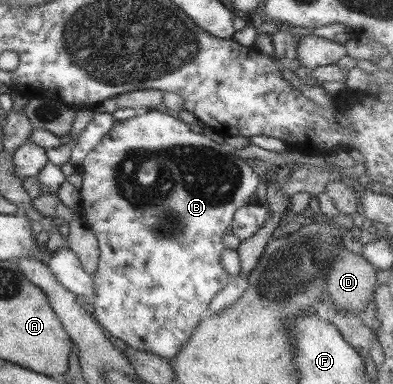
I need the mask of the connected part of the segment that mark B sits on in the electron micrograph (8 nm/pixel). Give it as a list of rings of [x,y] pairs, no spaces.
[[[156,109],[140,110],[133,117],[116,120],[100,143],[88,152],[76,169],[82,175],[81,188],[78,190],[78,206],[82,213],[82,220],[97,239],[99,249],[97,268],[91,275],[93,283],[92,316],[108,335],[124,341],[127,346],[136,351],[157,355],[170,363],[170,359],[174,359],[174,356],[194,333],[210,300],[230,280],[230,275],[224,271],[221,262],[221,253],[225,248],[222,245],[222,235],[227,232],[226,227],[231,225],[236,208],[252,203],[260,195],[262,187],[258,182],[258,176],[248,166],[247,161],[239,159],[234,154],[233,148],[228,144],[216,144],[202,133],[193,133],[188,128],[188,124]]]

